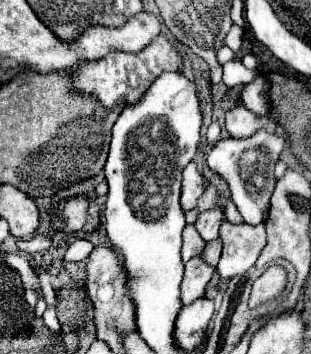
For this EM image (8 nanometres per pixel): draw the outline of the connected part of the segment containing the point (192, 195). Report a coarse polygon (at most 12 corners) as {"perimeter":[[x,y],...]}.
{"perimeter":[[195,163],[183,169],[181,207],[191,211],[205,191]]}

